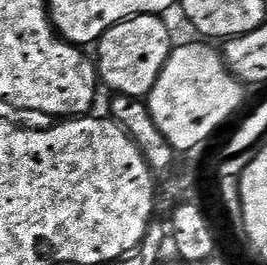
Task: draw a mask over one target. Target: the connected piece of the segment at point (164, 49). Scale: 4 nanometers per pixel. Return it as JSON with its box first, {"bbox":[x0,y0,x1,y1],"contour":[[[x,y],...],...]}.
{"bbox":[95,16,175,98],"contour":[[[132,16],[130,20],[119,22],[107,30],[101,39],[95,45],[95,63],[97,65],[97,75],[100,83],[110,88],[110,93],[123,96],[132,96],[134,98],[148,97],[149,92],[155,86],[167,58],[173,53],[175,39],[169,33],[169,28],[164,24],[161,16]]]}

